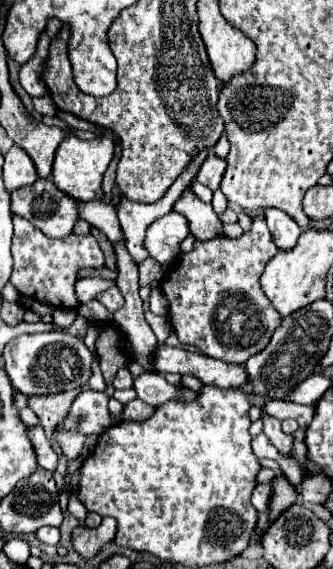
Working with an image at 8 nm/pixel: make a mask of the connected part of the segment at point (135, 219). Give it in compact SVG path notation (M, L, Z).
M202 151L198 161L194 161L194 165L192 165L192 173L186 173L184 177L180 177L180 181L176 185L172 185L172 189L168 189L168 193L160 201L156 201L154 205L132 203L132 201L126 201L126 197L122 197L120 207L118 207L118 219L120 219L120 225L122 225L124 237L126 237L126 247L128 247L130 255L136 263L140 263L140 261L144 261L144 257L148 257L148 253L144 249L144 243L142 243L148 225L152 225L156 219L160 219L162 215L172 211L174 201L192 183L194 175L198 173L206 155L208 155L208 151Z

